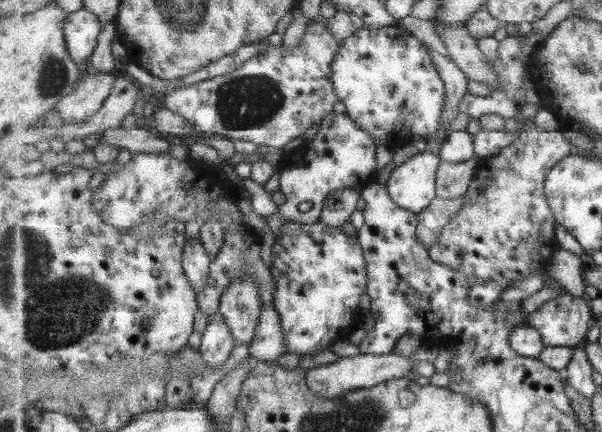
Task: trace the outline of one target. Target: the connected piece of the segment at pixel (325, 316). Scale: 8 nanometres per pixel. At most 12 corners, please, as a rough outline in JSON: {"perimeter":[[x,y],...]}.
{"perimeter":[[284,222],[271,287],[289,353],[350,339],[369,289],[341,226]]}

